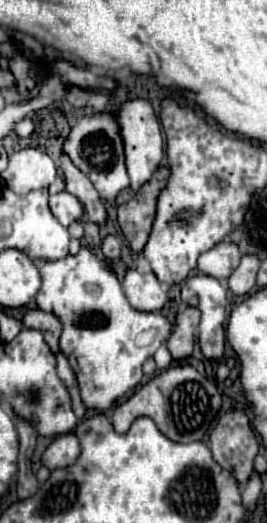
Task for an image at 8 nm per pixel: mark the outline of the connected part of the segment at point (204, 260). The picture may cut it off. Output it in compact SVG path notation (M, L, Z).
M220 242L218 246L214 246L212 250L204 252L198 258L198 270L206 276L212 278L230 278L230 274L238 268L240 264L240 252L236 244L230 242Z

